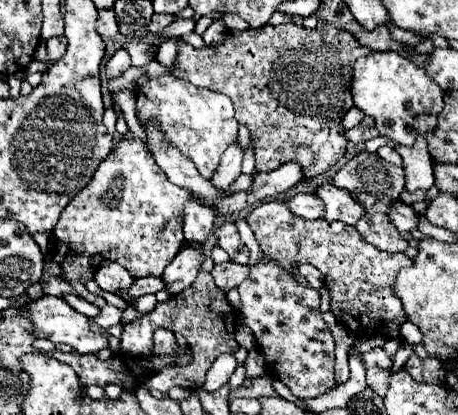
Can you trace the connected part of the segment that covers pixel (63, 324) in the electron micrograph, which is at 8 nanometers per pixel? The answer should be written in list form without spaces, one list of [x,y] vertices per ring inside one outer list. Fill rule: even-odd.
[[[45,295],[45,297],[37,299],[37,301],[29,301],[19,315],[33,323],[33,335],[35,337],[43,337],[43,339],[49,339],[53,343],[67,343],[79,353],[97,353],[103,347],[107,347],[105,335],[103,333],[93,333],[89,329],[91,321],[85,315],[77,313],[73,307],[69,307],[61,297]]]

